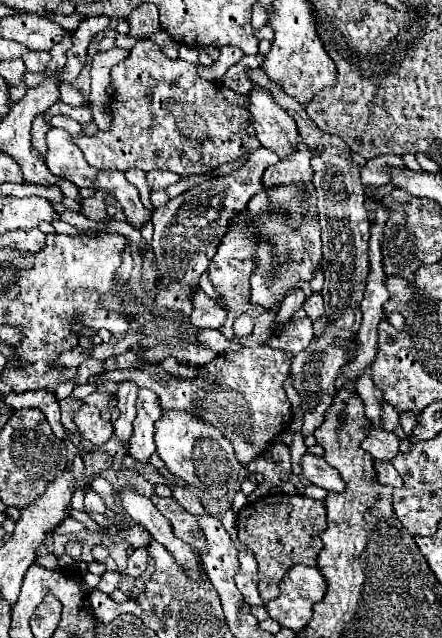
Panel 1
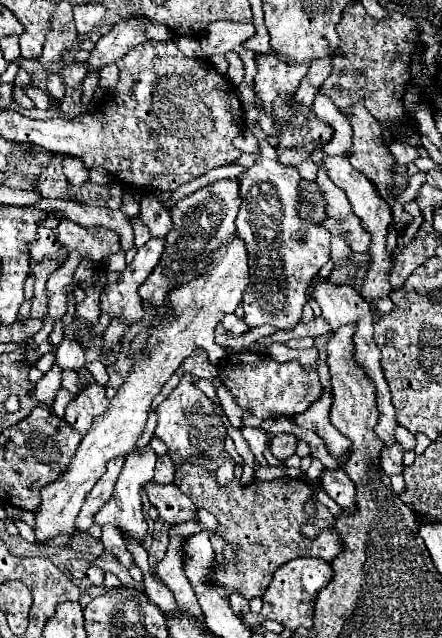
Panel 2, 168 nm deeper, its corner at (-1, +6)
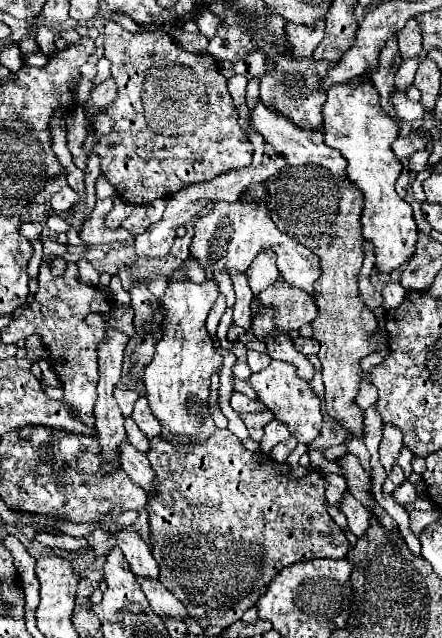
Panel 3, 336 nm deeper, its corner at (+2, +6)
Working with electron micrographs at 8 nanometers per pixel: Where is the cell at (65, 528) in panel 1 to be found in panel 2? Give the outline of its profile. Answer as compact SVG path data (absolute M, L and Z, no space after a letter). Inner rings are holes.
M146 444L144 448L140 450L132 450L126 454L124 458L124 468L118 476L118 482L114 486L114 496L102 506L102 510L94 516L94 522L96 524L114 524L118 528L124 528L128 530L138 542L144 540L146 536L146 520L144 520L144 512L142 512L142 500L140 500L140 492L142 492L142 486L146 482L150 482L154 478L154 464L156 464L156 452L152 450L150 444Z

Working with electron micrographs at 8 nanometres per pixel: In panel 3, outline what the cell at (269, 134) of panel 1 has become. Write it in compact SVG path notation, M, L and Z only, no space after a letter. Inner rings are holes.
M323 18L317 20L315 26L287 22L287 38L289 38L289 46L293 46L293 54L297 54L297 58L311 56L313 50L323 40L323 30L325 30Z

